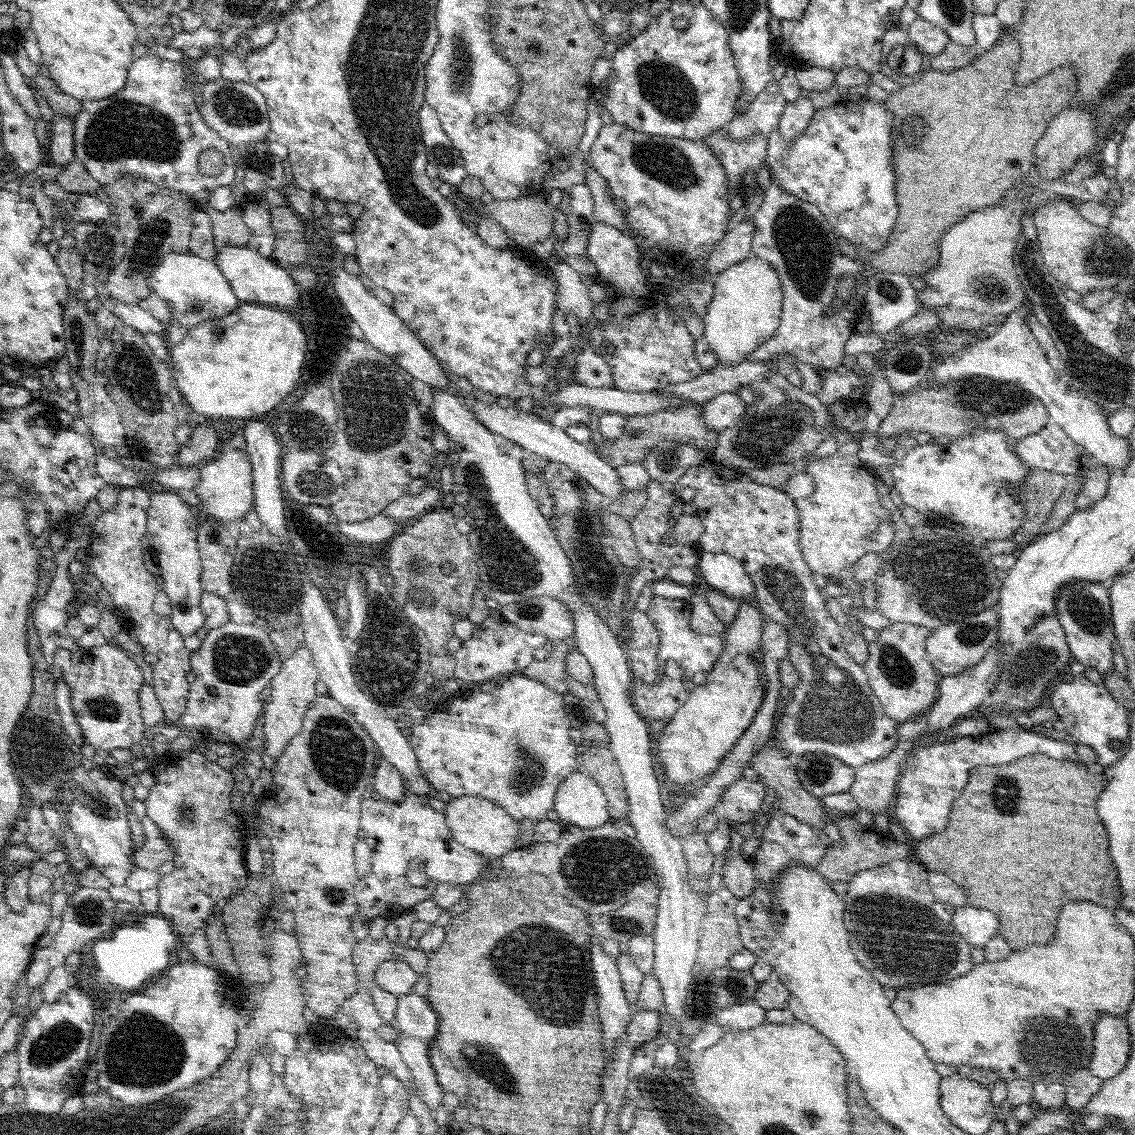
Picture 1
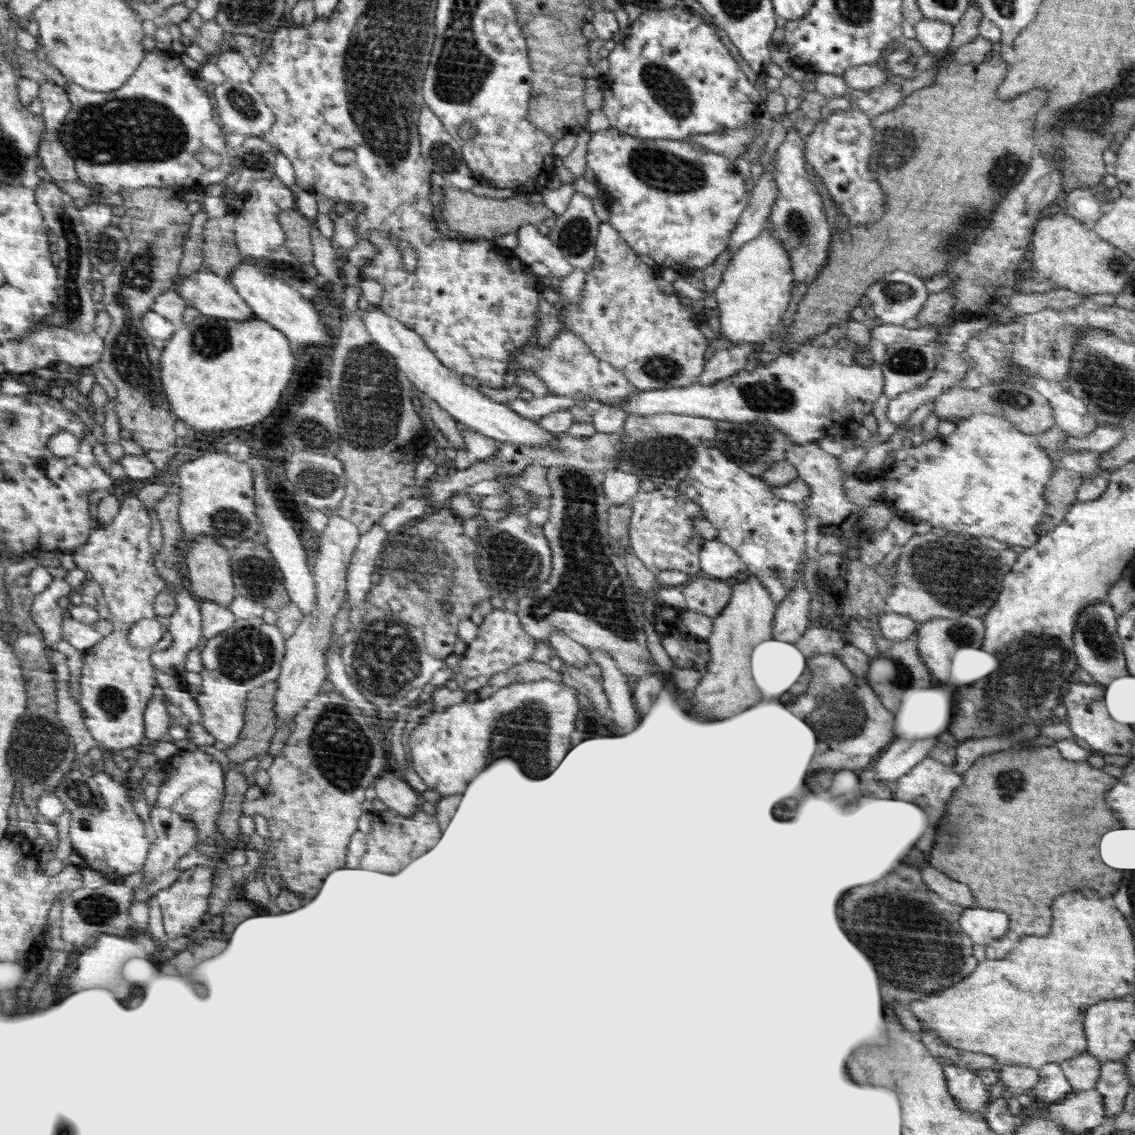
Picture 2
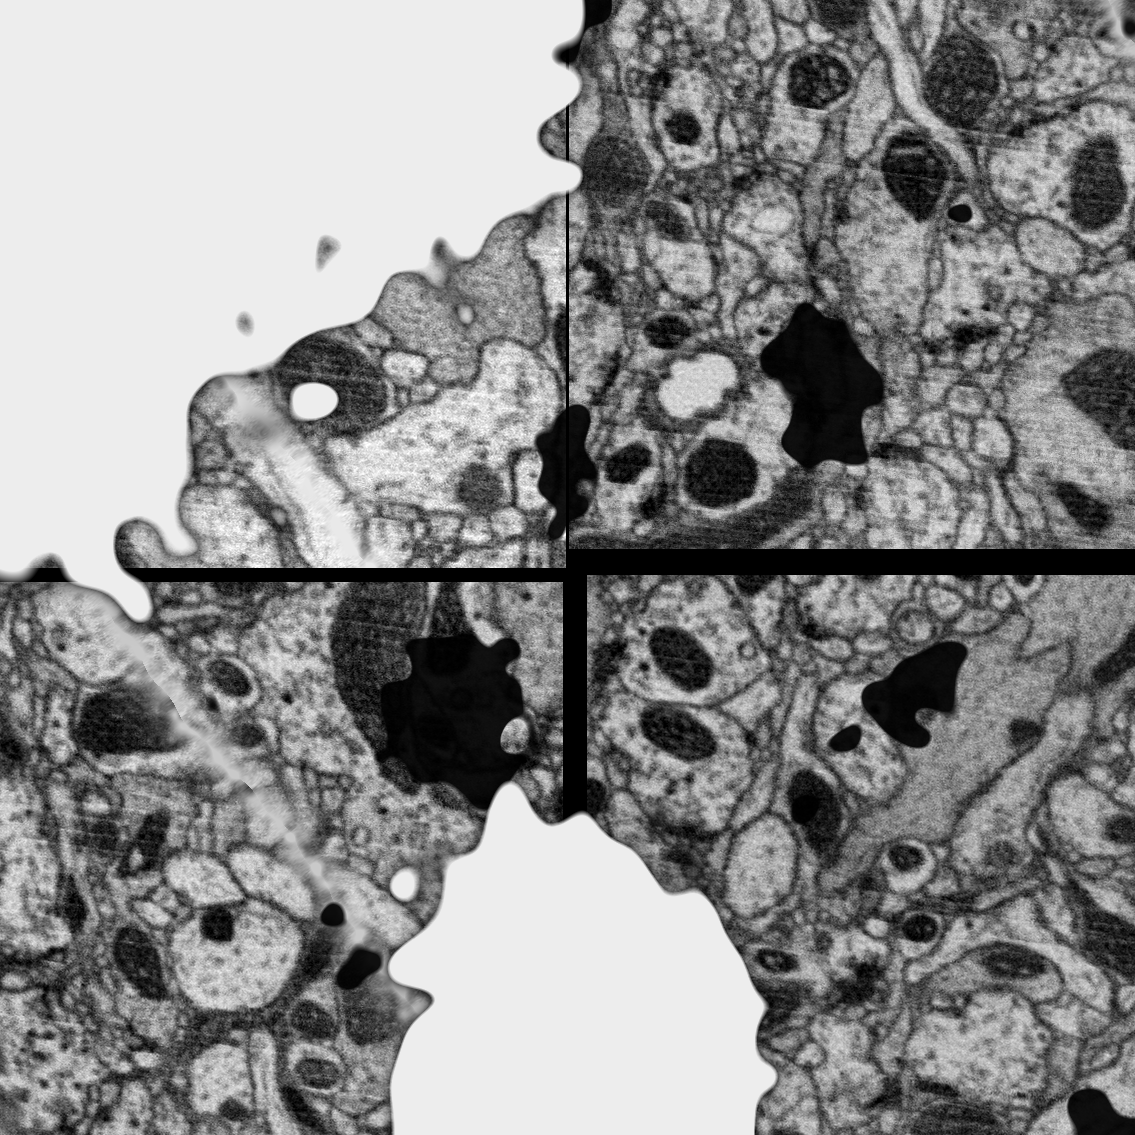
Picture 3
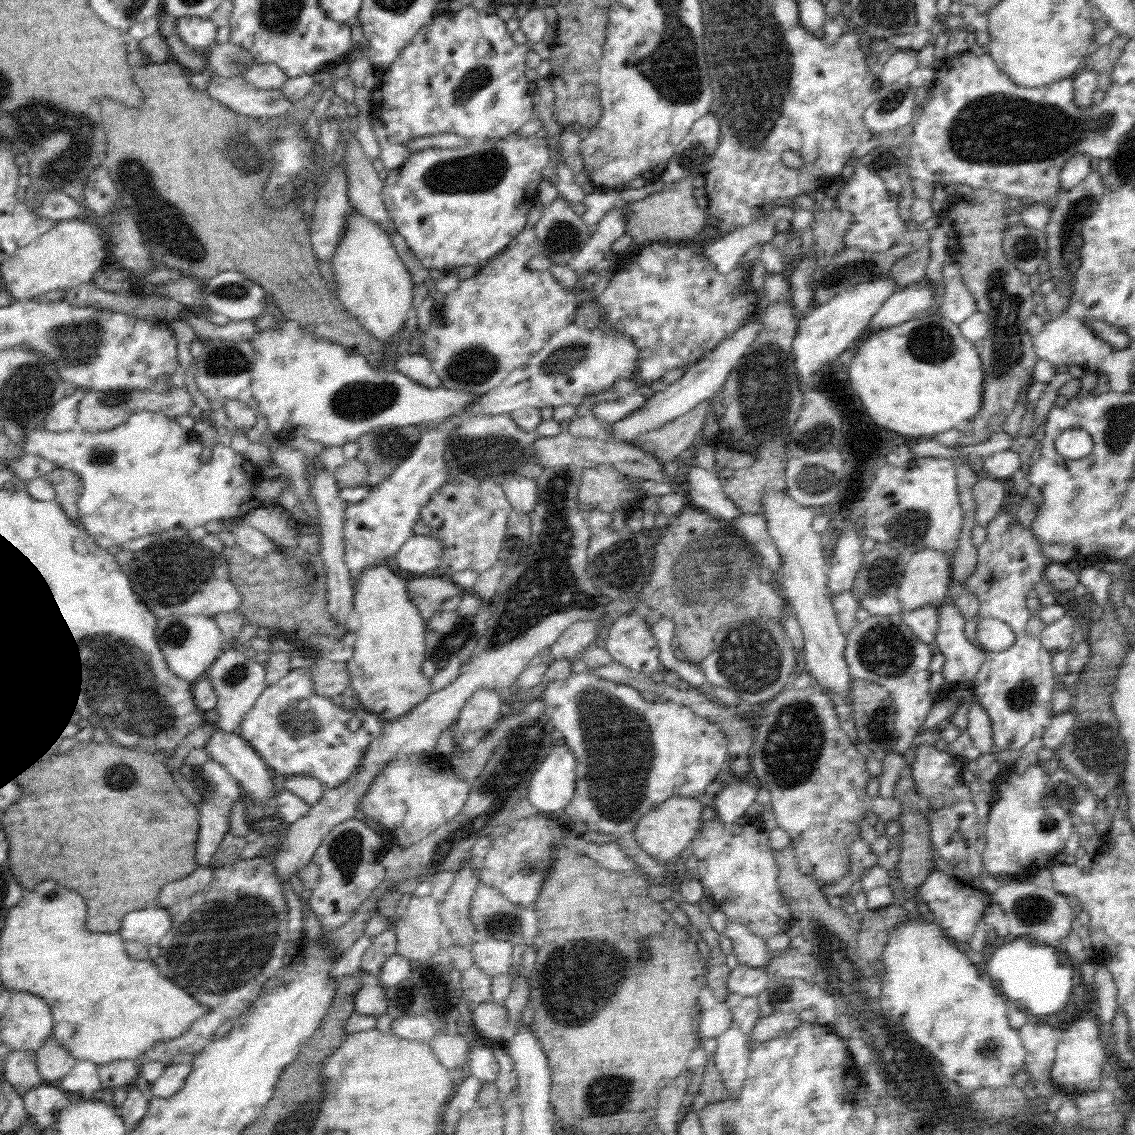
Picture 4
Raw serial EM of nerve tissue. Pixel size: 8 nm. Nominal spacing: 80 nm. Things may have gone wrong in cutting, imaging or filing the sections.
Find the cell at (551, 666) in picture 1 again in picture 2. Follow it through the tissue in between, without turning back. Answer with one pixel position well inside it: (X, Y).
(529, 671)

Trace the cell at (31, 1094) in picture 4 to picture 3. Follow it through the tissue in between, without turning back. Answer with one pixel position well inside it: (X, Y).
(494, 559)

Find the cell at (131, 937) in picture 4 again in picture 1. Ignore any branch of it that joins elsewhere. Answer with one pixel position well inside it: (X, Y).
(976, 926)

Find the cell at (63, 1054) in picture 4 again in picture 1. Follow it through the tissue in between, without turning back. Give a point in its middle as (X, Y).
(1080, 1087)

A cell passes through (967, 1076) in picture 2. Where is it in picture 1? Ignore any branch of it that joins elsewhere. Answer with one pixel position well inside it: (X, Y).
(969, 1106)

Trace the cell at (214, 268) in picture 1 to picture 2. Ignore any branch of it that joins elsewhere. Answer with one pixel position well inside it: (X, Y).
(213, 296)

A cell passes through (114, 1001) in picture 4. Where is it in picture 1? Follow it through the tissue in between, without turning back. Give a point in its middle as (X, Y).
(1033, 1016)

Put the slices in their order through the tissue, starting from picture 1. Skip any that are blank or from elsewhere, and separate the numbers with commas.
1, 3, 2, 4

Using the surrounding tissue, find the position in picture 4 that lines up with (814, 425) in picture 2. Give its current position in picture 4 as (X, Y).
(320, 425)

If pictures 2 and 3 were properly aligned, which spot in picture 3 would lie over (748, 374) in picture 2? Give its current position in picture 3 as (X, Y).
(760, 940)

